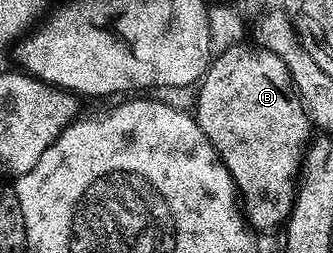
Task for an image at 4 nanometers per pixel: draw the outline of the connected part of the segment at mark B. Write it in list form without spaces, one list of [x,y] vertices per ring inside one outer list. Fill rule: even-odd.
[[[249,42],[234,44],[225,53],[212,57],[197,90],[197,125],[201,127],[203,134],[207,134],[223,166],[227,166],[233,184],[237,187],[239,207],[250,229],[258,233],[269,232],[277,227],[280,229],[288,221],[289,212],[293,208],[301,161],[311,138],[309,115],[305,113],[301,99],[293,89],[293,80],[283,66],[283,60],[266,48],[252,48]]]

